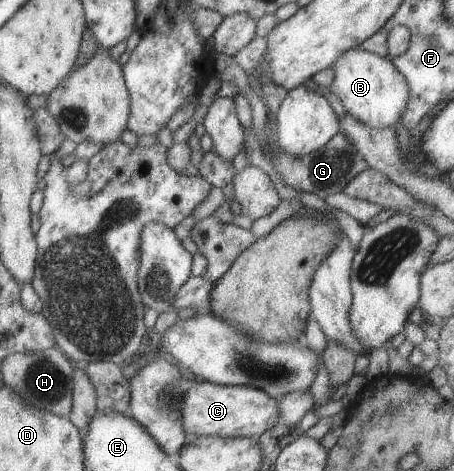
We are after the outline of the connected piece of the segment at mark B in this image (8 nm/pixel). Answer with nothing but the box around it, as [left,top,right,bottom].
[327,45,409,129]

